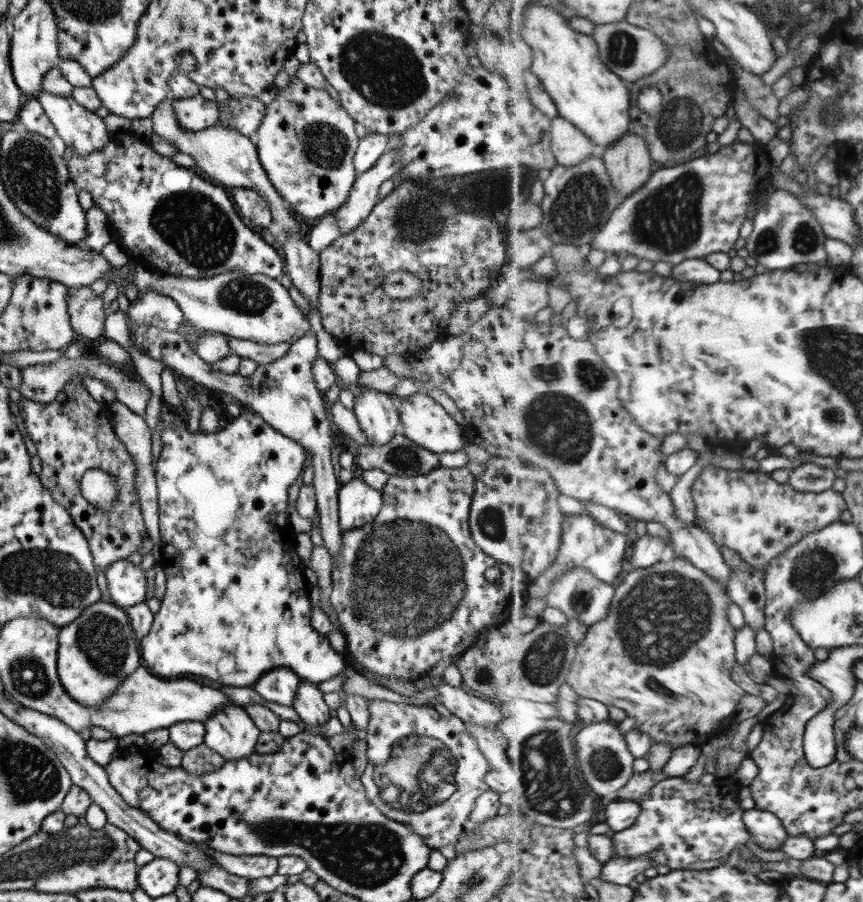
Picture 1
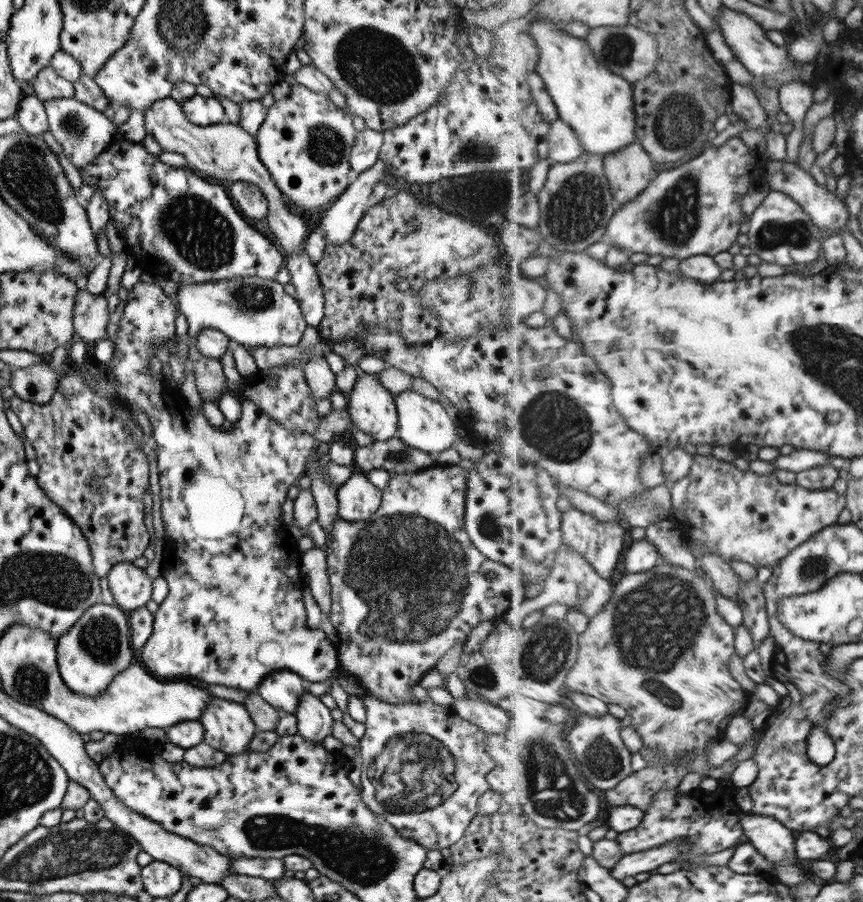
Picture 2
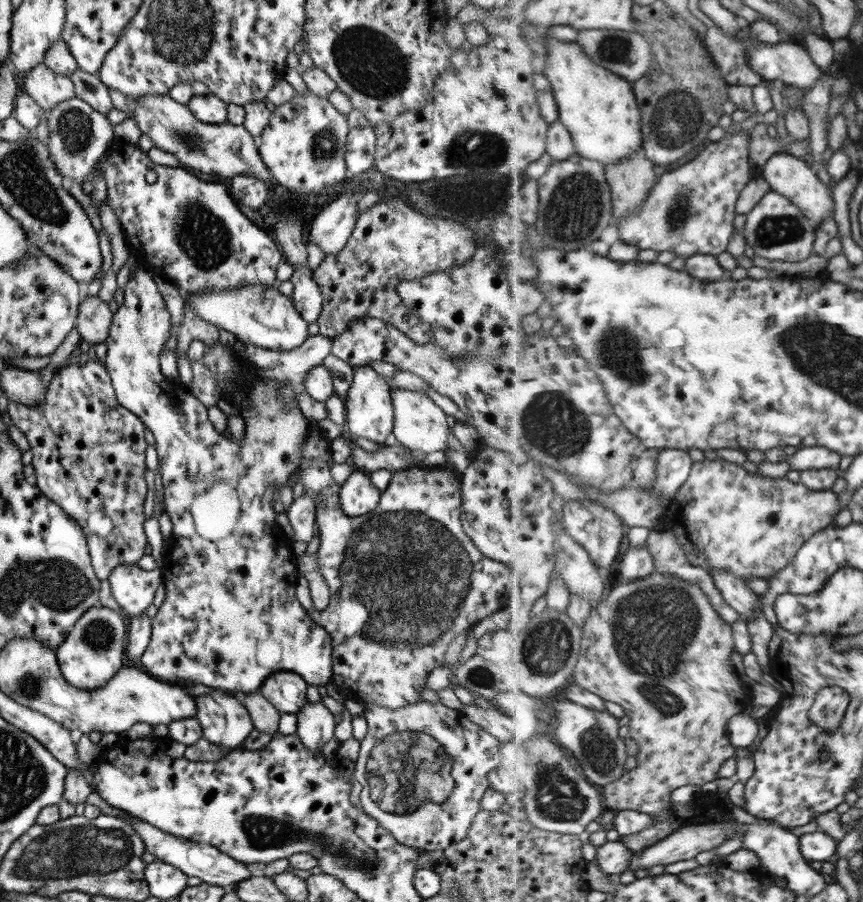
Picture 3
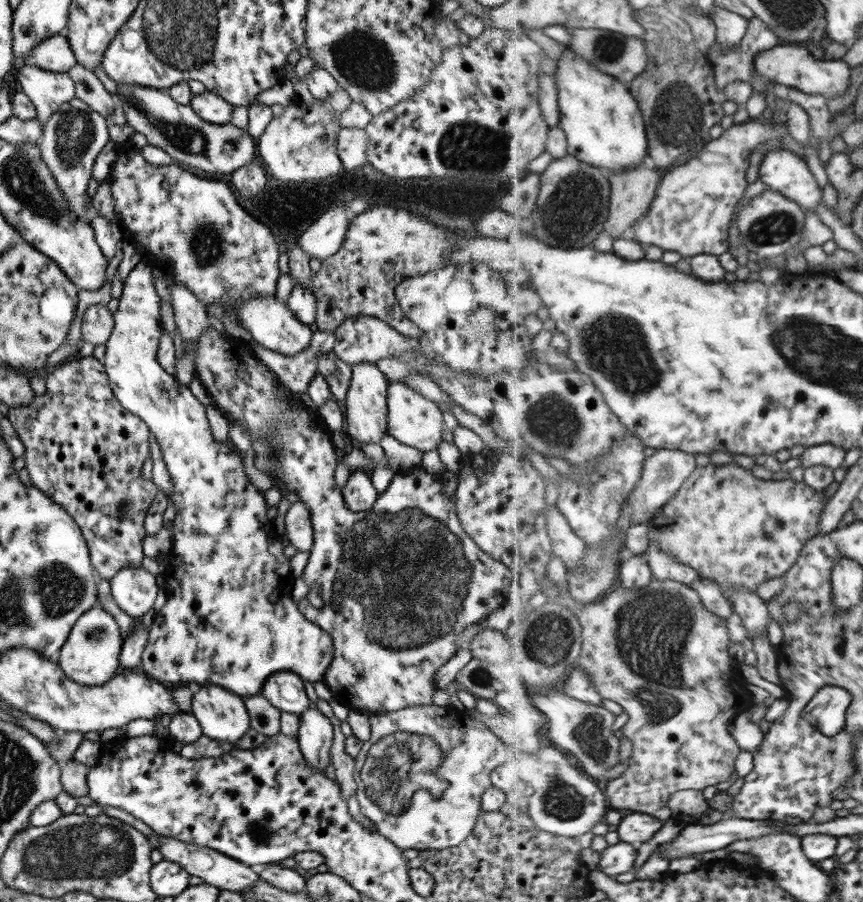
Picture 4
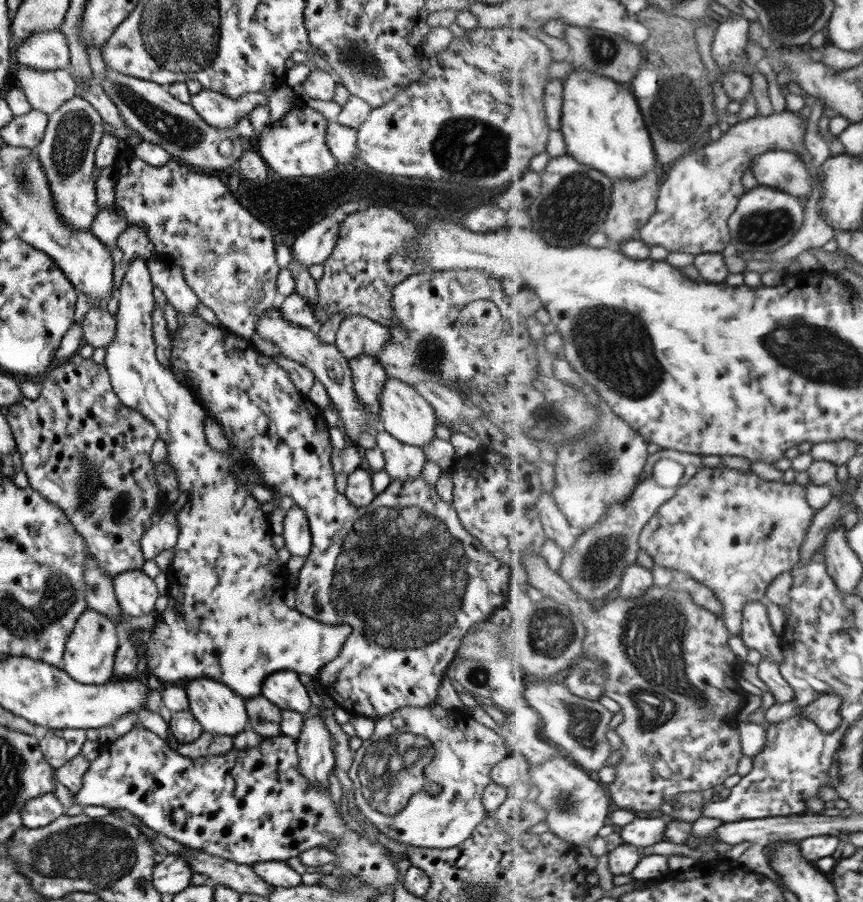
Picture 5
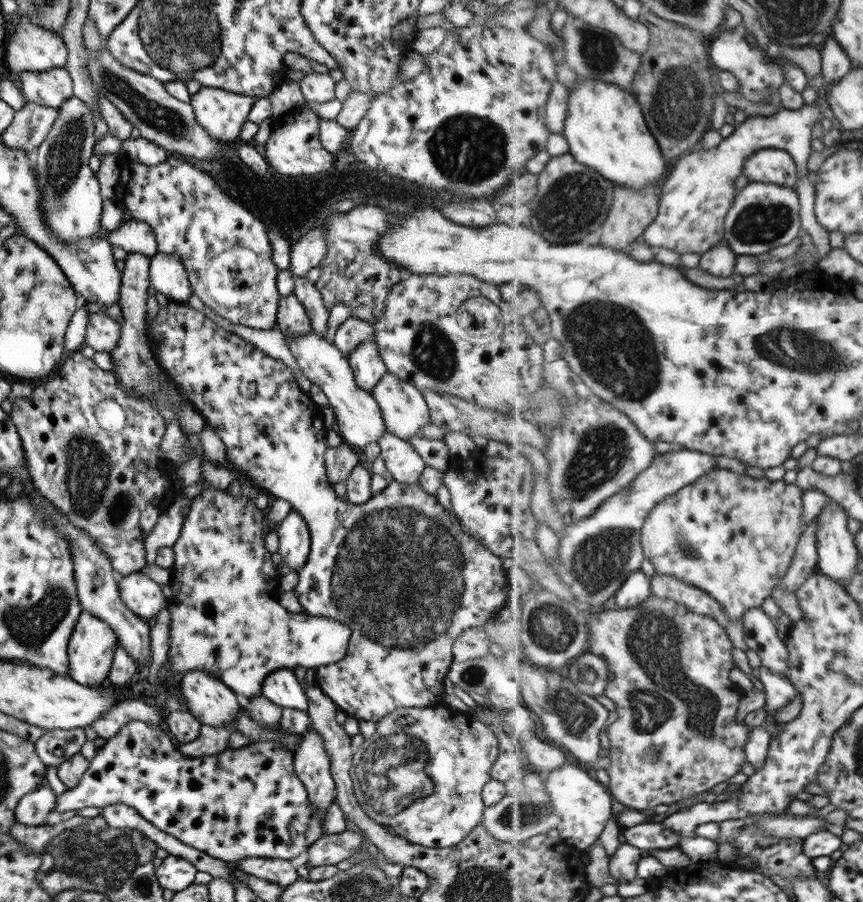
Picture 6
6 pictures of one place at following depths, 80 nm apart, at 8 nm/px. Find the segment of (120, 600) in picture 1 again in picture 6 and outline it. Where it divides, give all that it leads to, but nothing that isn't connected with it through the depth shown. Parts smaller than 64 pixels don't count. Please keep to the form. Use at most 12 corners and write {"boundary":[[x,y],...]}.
{"boundary":[[145,571],[117,576],[121,604],[142,620],[163,608]]}

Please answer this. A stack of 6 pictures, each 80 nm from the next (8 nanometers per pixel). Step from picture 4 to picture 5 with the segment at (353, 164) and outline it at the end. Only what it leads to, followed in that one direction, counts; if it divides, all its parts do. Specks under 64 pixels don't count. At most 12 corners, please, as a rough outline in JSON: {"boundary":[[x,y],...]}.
{"boundary":[[329,122],[325,144],[340,163],[358,156],[356,130]]}

